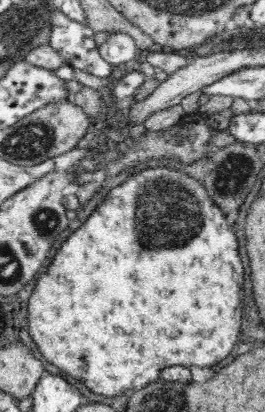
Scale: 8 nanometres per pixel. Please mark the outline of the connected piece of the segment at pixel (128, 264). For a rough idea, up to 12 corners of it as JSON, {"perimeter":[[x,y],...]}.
{"perimeter":[[169,167],[111,188],[29,298],[99,396],[227,358],[243,262]]}

